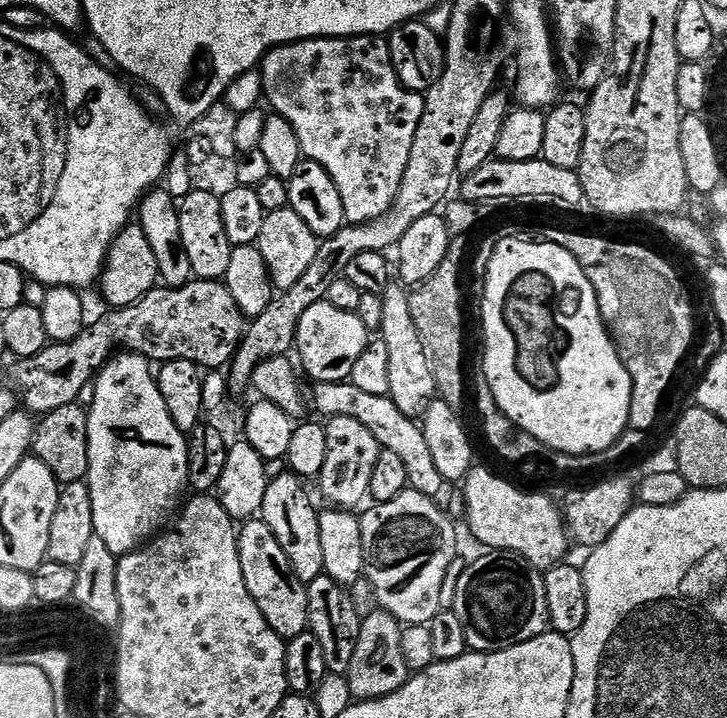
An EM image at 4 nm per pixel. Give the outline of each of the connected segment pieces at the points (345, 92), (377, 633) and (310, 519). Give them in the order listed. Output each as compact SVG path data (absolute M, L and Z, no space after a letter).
M379 35L374 36L353 36L351 38L337 38L335 36L321 36L319 40L299 40L298 42L294 42L293 44L284 44L280 48L275 48L274 50L270 50L265 54L262 63L259 65L258 71L261 76L264 77L264 94L267 100L267 103L272 103L277 113L282 114L285 119L288 120L290 126L294 128L297 132L298 140L301 142L301 150L303 155L307 157L307 159L313 160L314 162L318 162L323 166L324 169L330 174L330 178L334 178L334 182L338 186L338 190L342 194L342 204L344 206L344 219L348 224L368 224L371 220L378 220L382 218L387 212L391 211L393 207L396 205L396 199L400 194L400 187L402 186L404 179L406 178L406 168L410 166L410 156L412 151L414 150L414 140L416 135L418 134L418 128L420 123L422 122L422 118L424 117L424 102L425 97L423 95L420 96L419 91L413 90L411 87L406 86L405 81L402 79L399 72L396 71L396 63L394 62L394 58L392 57L394 48L391 43L387 44L387 39L381 38Z
M375 610L363 617L360 638L350 671L346 679L357 701L380 700L404 687L410 679L410 667L404 653L404 628L395 615L388 610Z
M284 471L269 483L262 511L265 524L274 530L282 550L290 558L298 578L305 582L317 580L324 572L322 552L322 534L320 533L320 512L312 505L308 492L304 489L305 481L291 471Z

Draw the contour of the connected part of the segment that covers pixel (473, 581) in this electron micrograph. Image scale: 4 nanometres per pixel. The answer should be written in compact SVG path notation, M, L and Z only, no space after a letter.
M484 554L472 564L464 604L468 607L466 620L471 631L493 649L518 646L549 631L550 606L546 600L544 572L527 560L511 554Z

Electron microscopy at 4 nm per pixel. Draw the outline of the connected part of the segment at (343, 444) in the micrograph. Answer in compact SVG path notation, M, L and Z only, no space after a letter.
M333 416L327 421L330 450L326 454L326 466L322 466L318 477L320 492L329 505L345 510L359 509L359 504L369 499L371 478L374 477L376 464L381 454L380 443L353 416Z

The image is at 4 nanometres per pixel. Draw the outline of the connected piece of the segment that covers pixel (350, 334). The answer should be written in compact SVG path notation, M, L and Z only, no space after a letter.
M327 299L319 300L306 314L302 314L302 322L298 322L296 331L295 351L302 358L304 371L309 377L313 376L313 381L322 384L338 384L347 381L351 377L354 366L362 354L367 350L370 343L370 330L362 322L362 318L355 312L338 310L338 306L328 303Z

